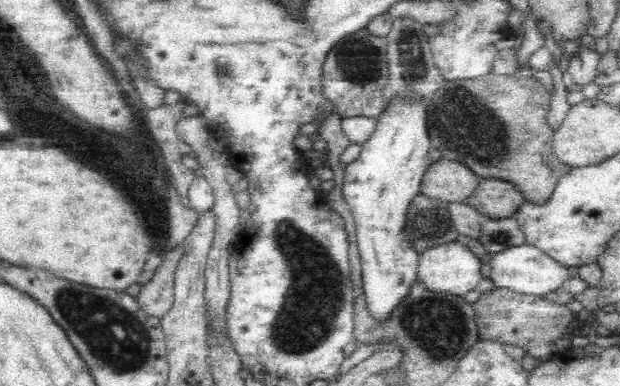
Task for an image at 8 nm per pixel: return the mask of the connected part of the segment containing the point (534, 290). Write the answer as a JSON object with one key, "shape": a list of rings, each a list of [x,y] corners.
{"shape":[[[526,244],[507,247],[489,256],[488,261],[491,263],[489,278],[492,279],[494,287],[507,287],[508,290],[523,294],[543,296],[545,293],[560,288],[571,276],[568,266],[558,263],[537,247]]]}

